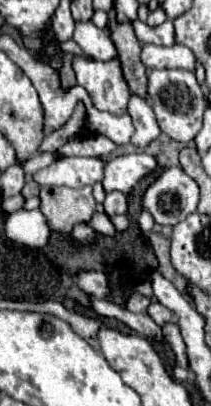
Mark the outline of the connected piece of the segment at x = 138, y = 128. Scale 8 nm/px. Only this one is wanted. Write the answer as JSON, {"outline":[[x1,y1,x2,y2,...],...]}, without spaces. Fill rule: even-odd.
{"outline":[[133,94,131,100,129,100,127,112,133,118,133,126,135,126,135,134,131,136,133,146,145,148,151,140,155,140,161,134,161,130,157,126,157,120,155,120,155,114,153,114,153,108,149,106,147,100,137,98]]}

